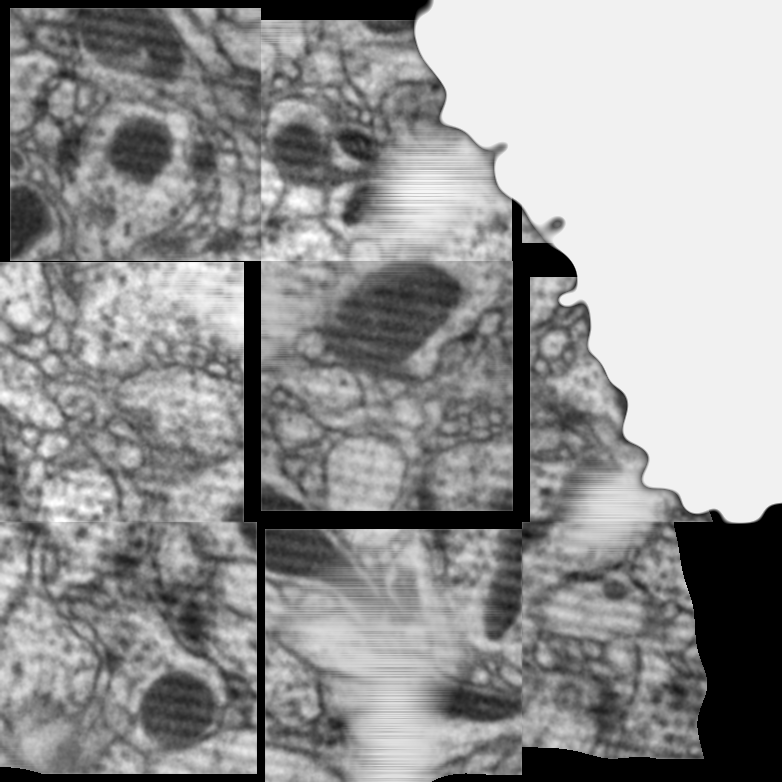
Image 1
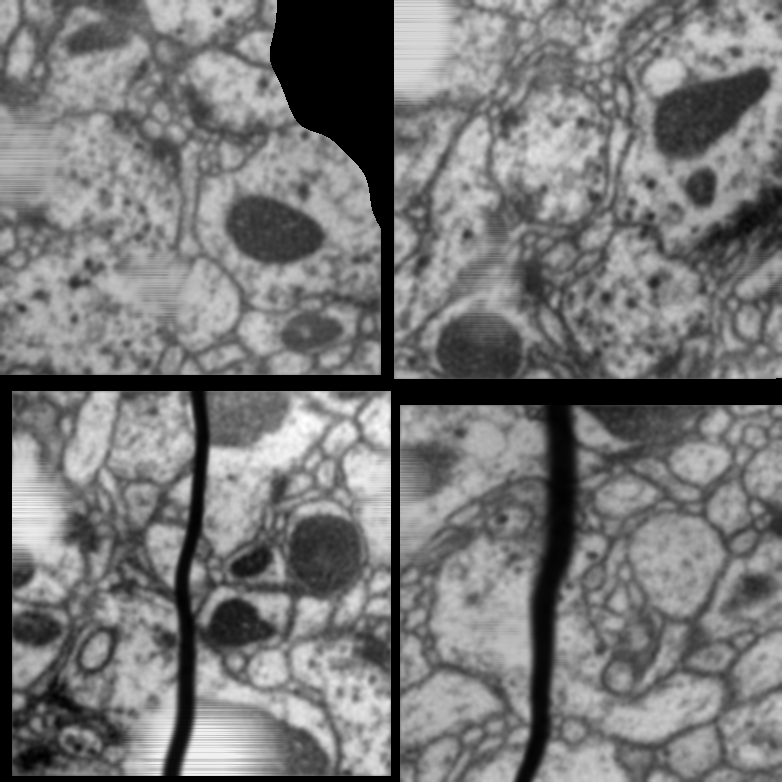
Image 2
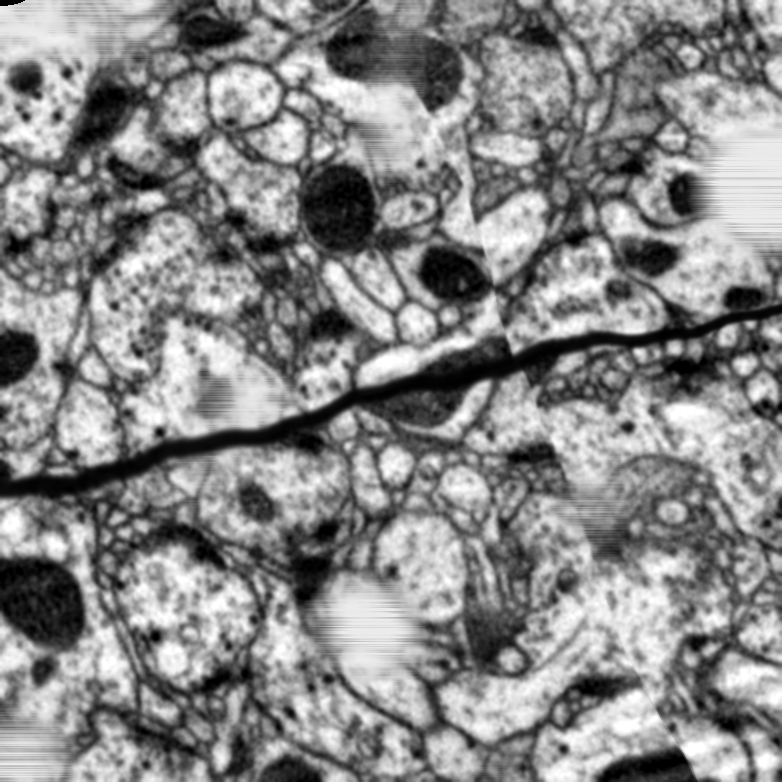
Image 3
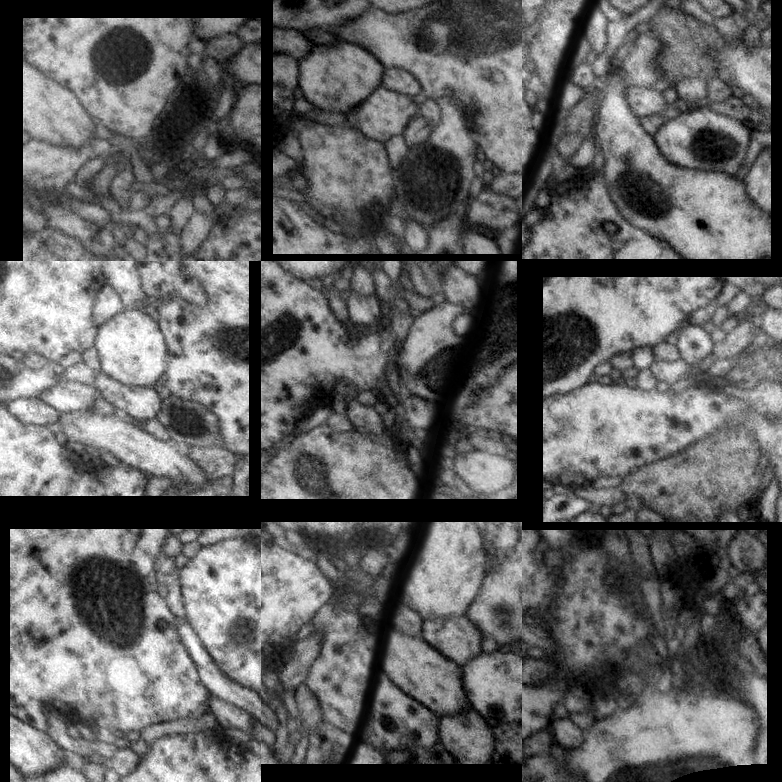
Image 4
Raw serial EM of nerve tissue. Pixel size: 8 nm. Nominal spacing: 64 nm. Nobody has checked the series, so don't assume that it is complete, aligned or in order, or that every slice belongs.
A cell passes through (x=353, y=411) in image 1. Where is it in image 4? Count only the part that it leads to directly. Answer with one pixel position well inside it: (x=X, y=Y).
(x=485, y=474)

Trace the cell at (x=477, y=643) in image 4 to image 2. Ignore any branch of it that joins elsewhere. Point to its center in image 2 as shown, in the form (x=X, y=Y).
(x=714, y=658)

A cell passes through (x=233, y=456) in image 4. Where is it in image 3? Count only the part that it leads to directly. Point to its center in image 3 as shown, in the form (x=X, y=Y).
(x=146, y=485)

